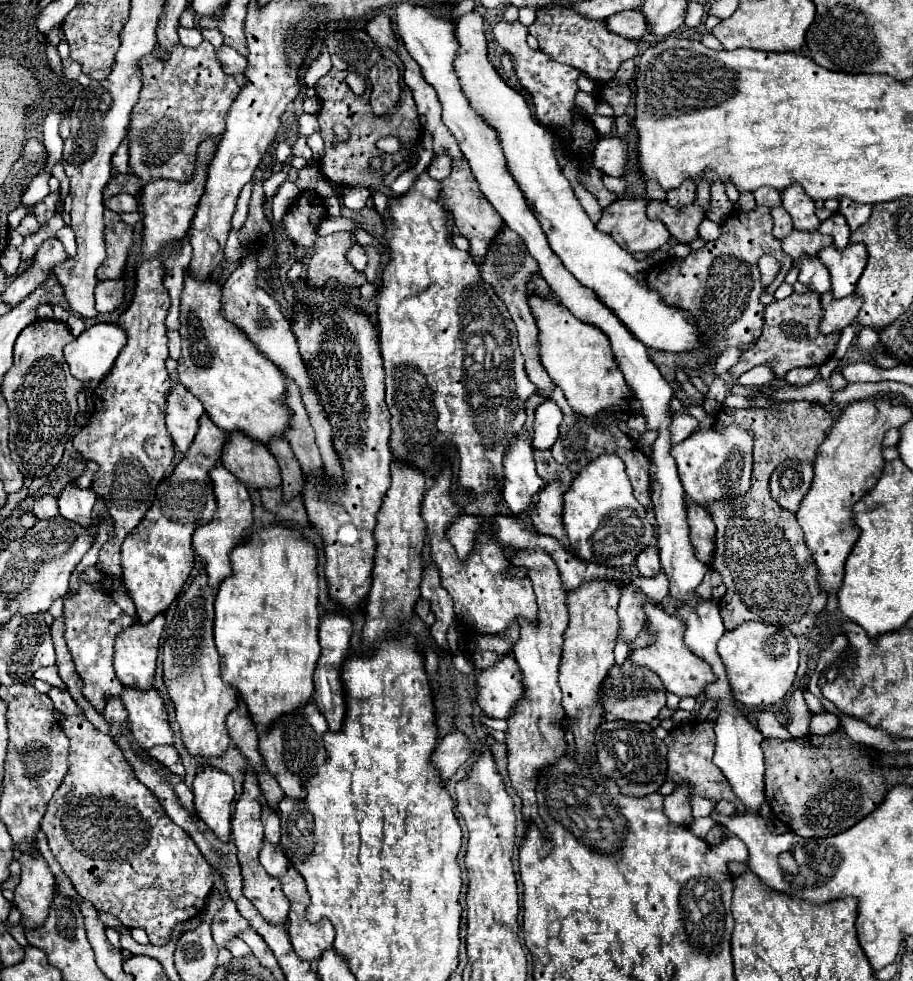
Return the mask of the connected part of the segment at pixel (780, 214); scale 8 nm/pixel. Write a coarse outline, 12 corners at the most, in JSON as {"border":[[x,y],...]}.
{"border":[[783,206],[771,208],[773,236],[781,240],[793,230]]}

